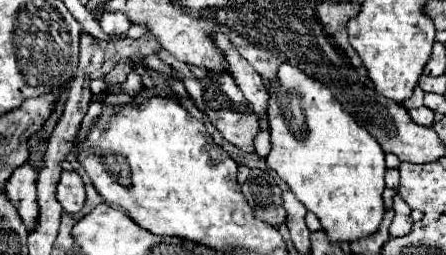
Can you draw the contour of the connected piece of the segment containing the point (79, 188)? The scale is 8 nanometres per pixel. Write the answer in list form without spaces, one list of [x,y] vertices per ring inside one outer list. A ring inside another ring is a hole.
[[[65,171],[57,185],[57,201],[63,205],[67,213],[81,211],[85,203],[85,187],[83,179],[75,171]]]

